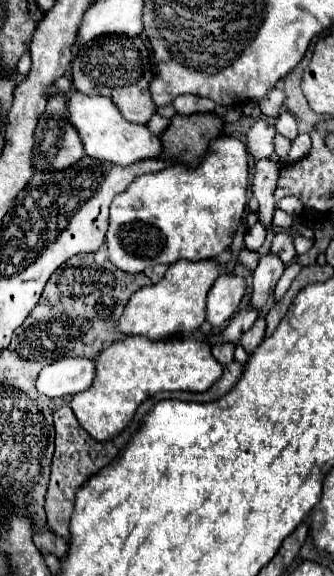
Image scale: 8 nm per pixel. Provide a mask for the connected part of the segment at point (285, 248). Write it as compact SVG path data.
M281 232L281 234L275 234L269 252L275 254L277 258L281 258L281 262L283 262L285 266L289 266L291 260L295 258L295 248L293 248L291 236L289 236L289 234L283 234L283 232Z

